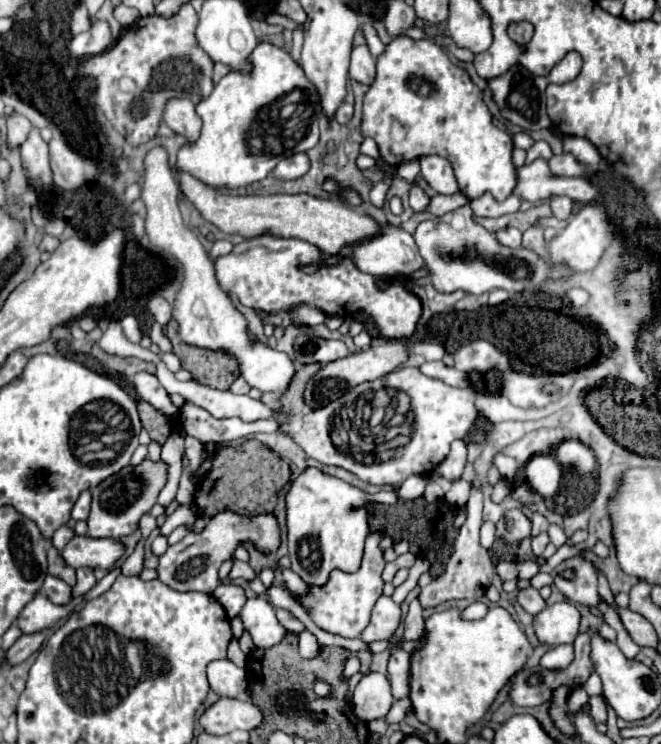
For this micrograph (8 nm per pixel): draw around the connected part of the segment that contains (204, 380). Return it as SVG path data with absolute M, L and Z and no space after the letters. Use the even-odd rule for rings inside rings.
M170 320L166 328L166 334L174 344L174 354L182 360L182 368L192 372L194 380L200 384L228 390L230 384L240 376L238 362L232 358L232 354L224 354L224 350L204 350L180 342L176 320Z

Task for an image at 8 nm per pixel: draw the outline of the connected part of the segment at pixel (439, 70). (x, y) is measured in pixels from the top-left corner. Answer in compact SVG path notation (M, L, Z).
M400 36L386 46L386 52L376 60L376 78L362 100L360 132L364 138L376 140L382 160L392 168L430 154L446 158L454 170L460 192L470 200L488 192L498 202L502 202L516 186L512 136L492 124L492 114L482 100L482 90L474 84L470 74L464 68L452 64L446 52L434 42Z

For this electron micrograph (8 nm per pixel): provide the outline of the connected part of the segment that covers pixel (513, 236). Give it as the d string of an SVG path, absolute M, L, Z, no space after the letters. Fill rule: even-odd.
M504 228L500 232L496 232L496 238L502 246L508 246L508 248L520 248L520 242L522 242L522 232L516 230L516 228Z

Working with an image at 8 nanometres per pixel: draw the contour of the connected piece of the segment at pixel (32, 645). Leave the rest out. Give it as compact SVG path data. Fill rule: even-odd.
M36 632L36 634L22 634L12 648L8 648L6 652L6 660L10 666L16 666L20 662L24 662L28 656L32 656L44 642L46 634L44 632Z

